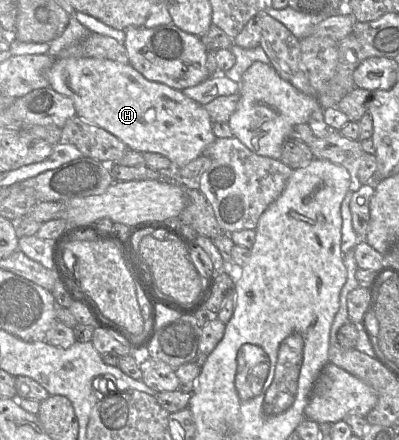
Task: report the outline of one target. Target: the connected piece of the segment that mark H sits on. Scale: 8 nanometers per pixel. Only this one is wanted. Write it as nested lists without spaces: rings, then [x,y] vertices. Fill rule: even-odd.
[[[56,58],[51,65],[51,67],[46,72],[46,78],[48,80],[49,87],[54,91],[63,94],[72,99],[76,111],[76,116],[81,118],[82,120],[92,123],[112,135],[119,138],[125,145],[132,150],[139,151],[141,153],[144,152],[153,152],[159,153],[165,157],[167,157],[174,165],[184,166],[191,161],[198,158],[200,155],[204,154],[204,151],[211,145],[215,139],[217,138],[212,130],[212,120],[210,118],[209,113],[204,108],[203,105],[199,104],[195,100],[186,96],[182,90],[178,90],[172,87],[169,87],[166,84],[151,81],[146,79],[140,72],[132,67],[130,63],[123,64],[117,61],[102,59],[102,58]]]

